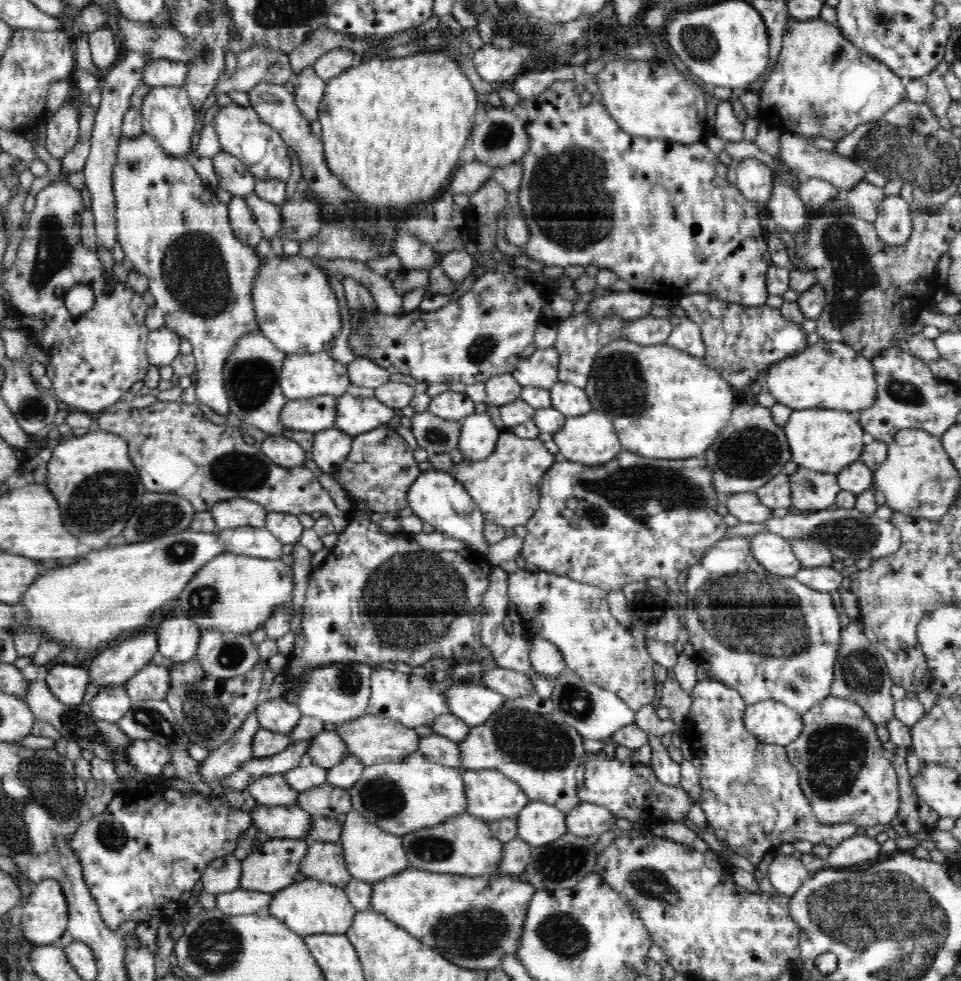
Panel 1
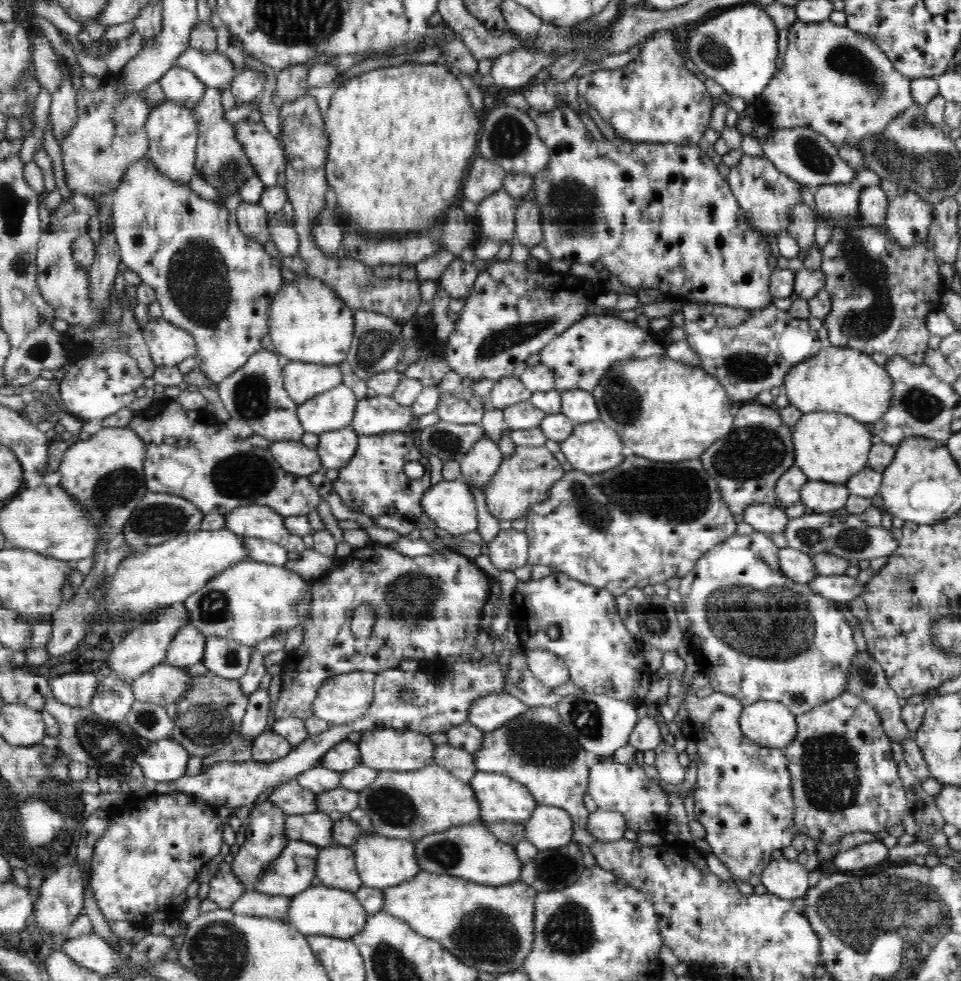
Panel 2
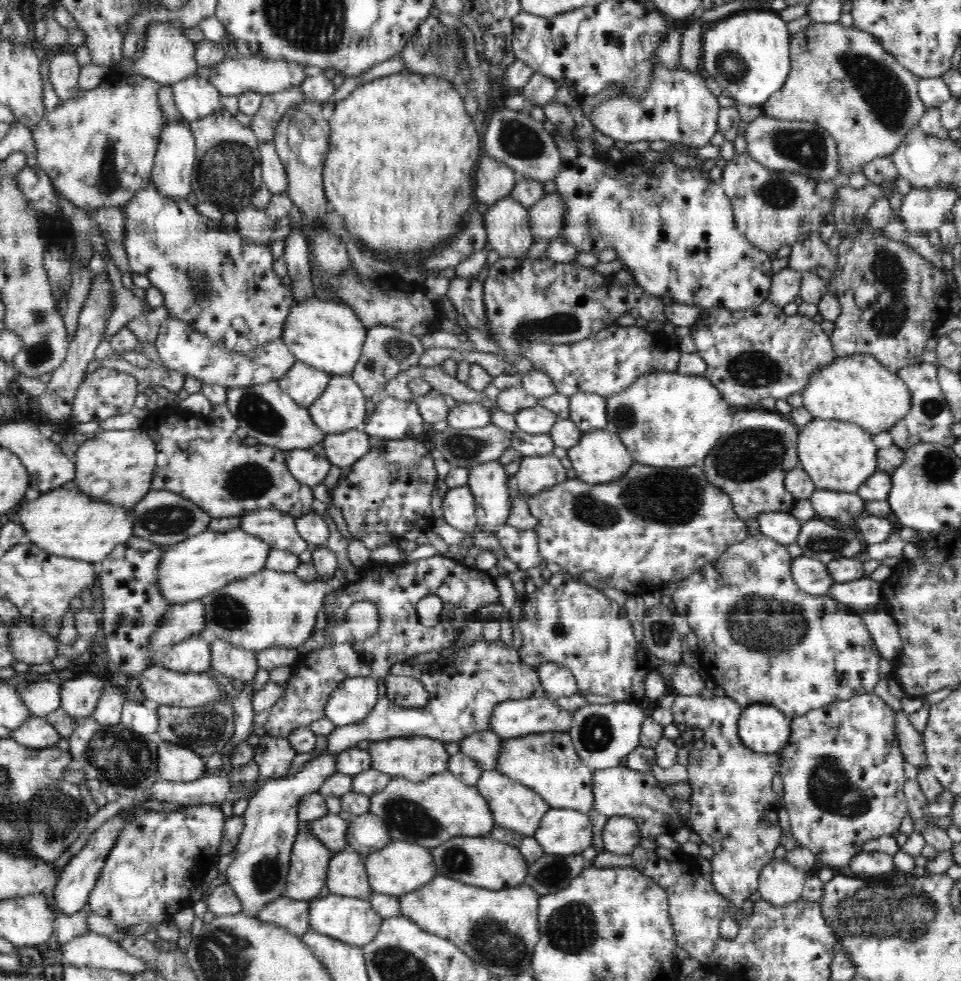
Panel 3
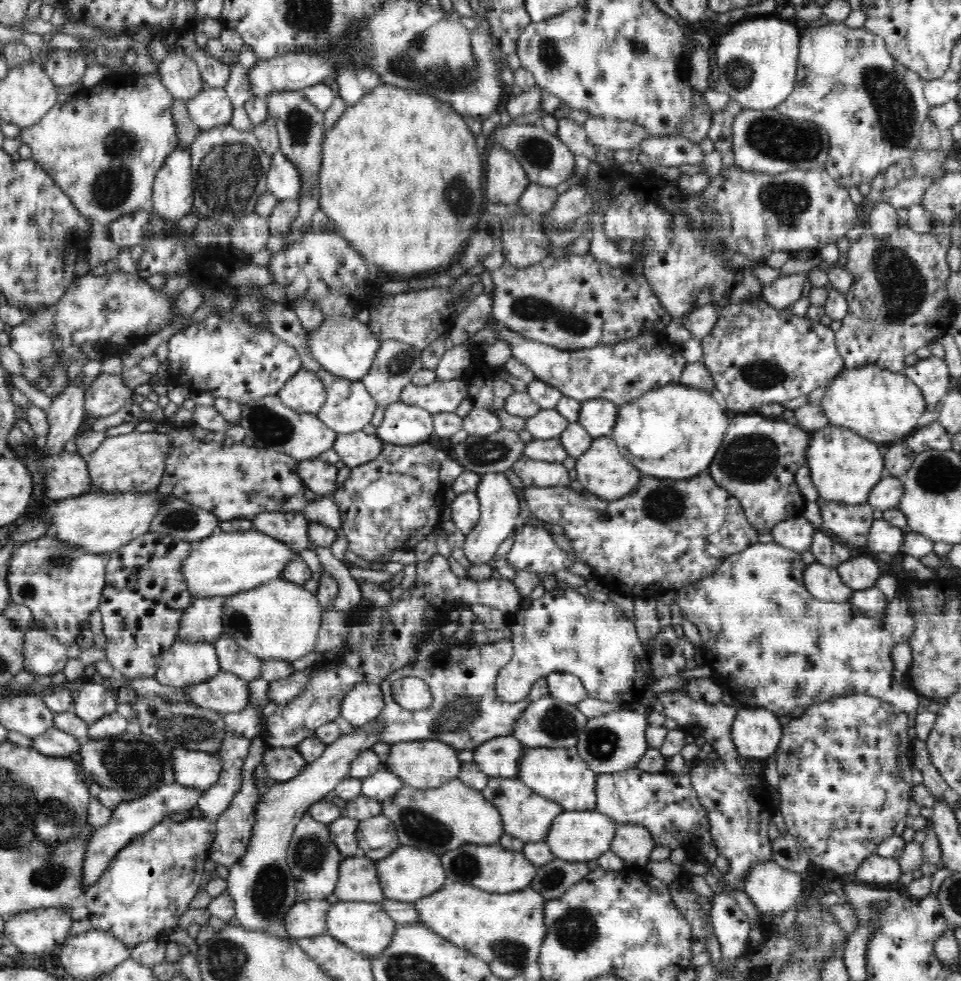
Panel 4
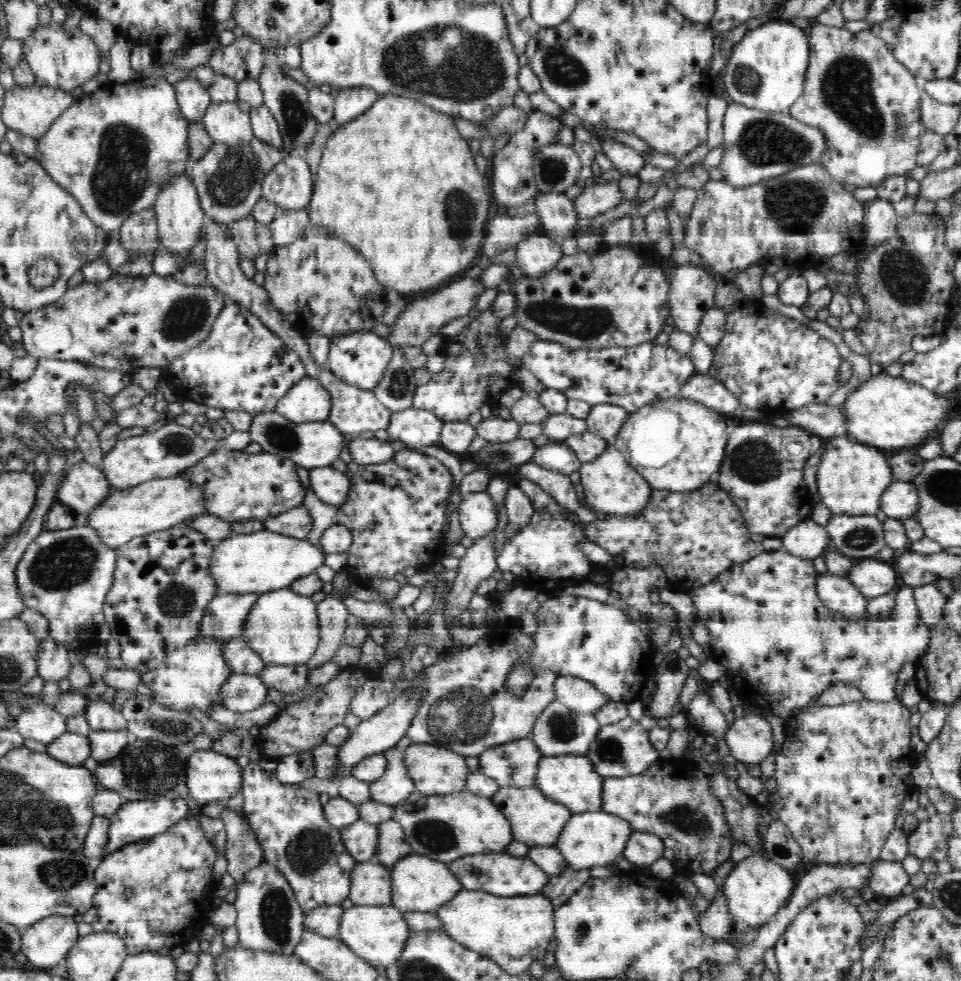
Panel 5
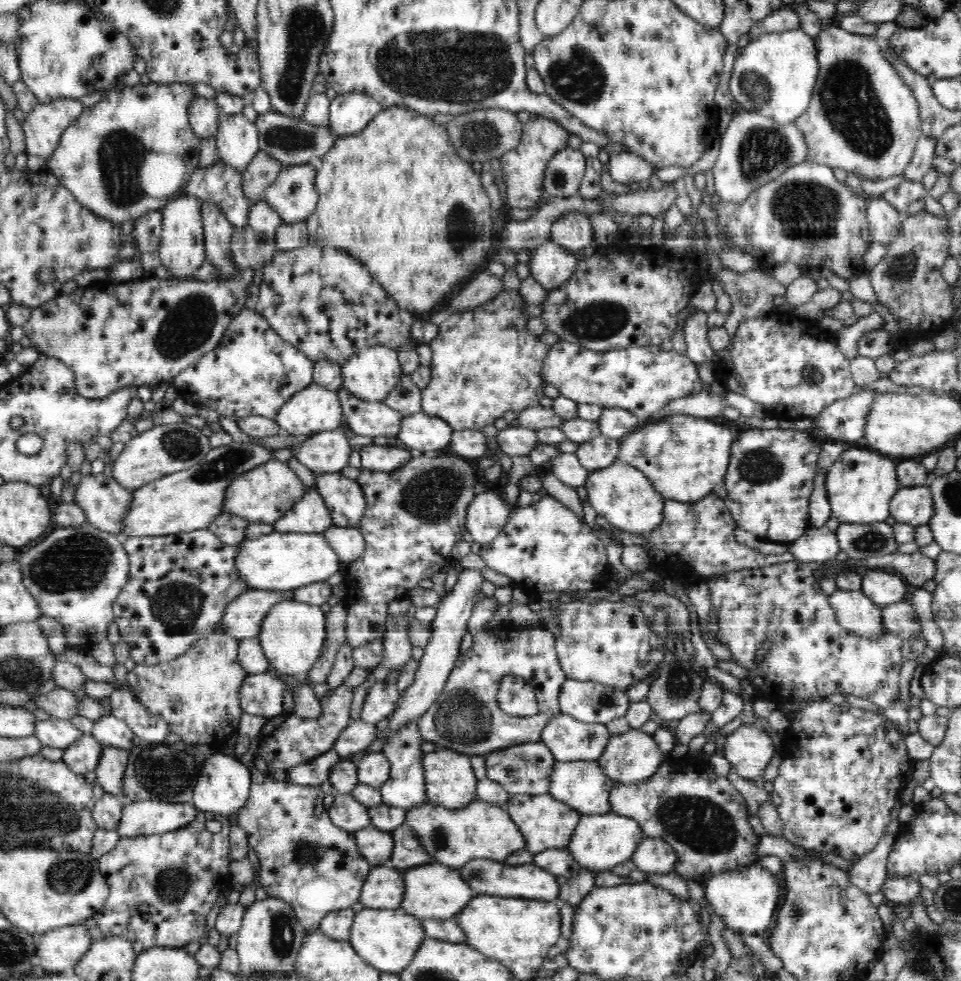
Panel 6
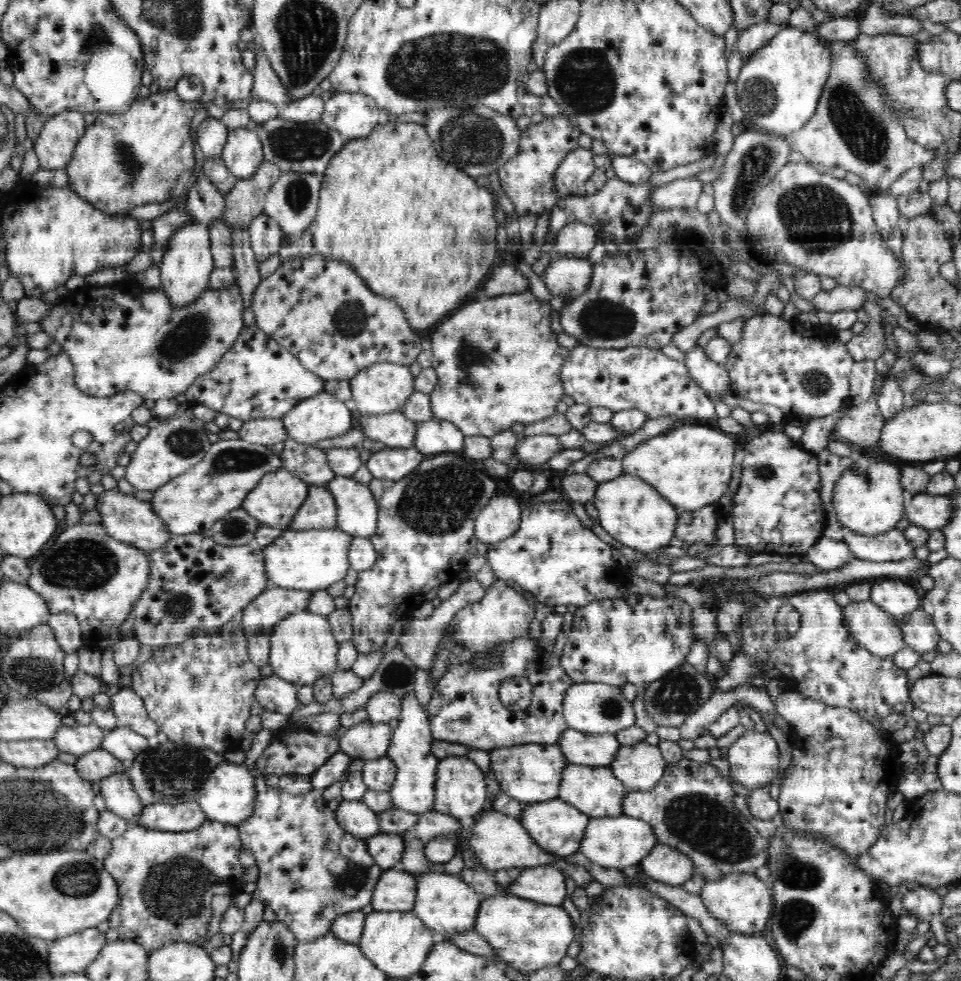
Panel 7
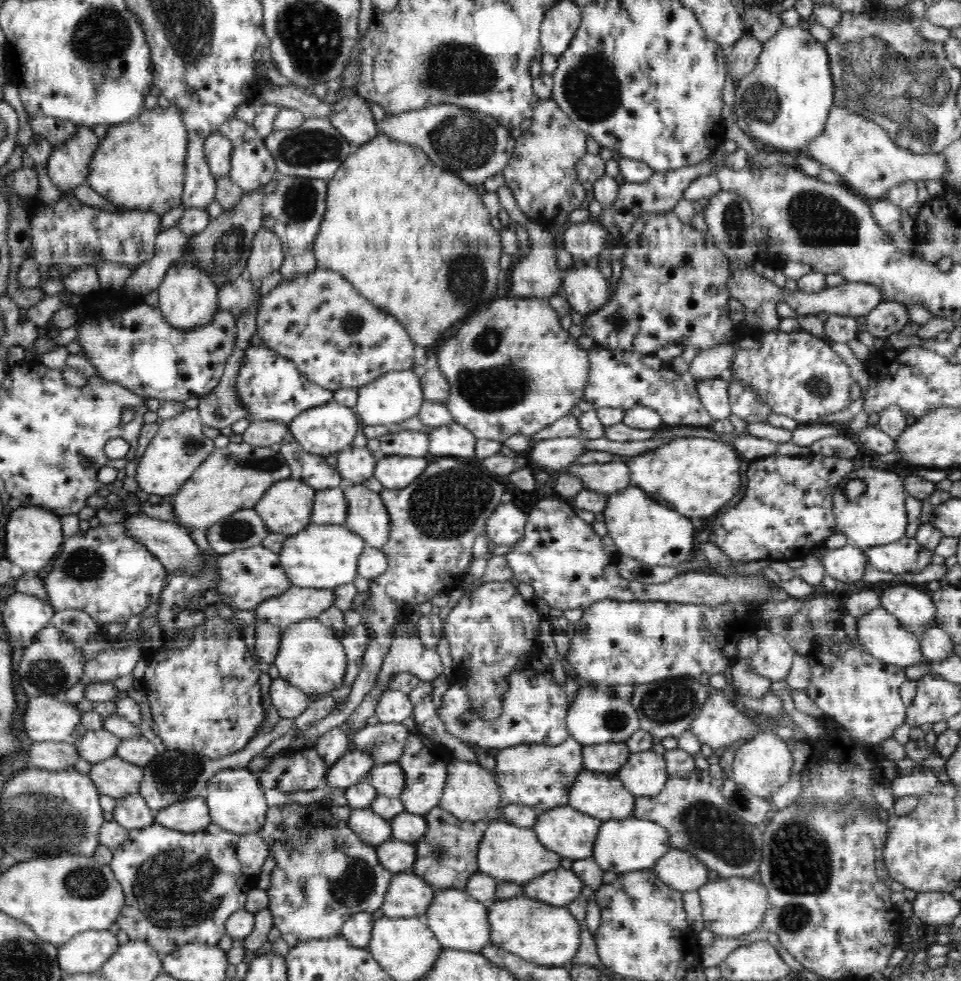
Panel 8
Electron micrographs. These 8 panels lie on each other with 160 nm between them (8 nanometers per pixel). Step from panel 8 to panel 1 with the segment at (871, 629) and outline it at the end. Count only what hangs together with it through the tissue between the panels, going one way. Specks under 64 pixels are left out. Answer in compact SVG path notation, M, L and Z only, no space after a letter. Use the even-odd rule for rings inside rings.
M769 531L754 534L750 549L755 559L774 574L793 577L802 568L791 544L778 534Z

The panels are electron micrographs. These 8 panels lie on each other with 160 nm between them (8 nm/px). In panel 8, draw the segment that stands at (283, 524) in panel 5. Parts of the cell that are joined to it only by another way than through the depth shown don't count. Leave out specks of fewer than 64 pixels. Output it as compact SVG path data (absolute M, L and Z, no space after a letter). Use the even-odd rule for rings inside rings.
M343 485L316 491L311 524L344 524L347 518L347 497Z

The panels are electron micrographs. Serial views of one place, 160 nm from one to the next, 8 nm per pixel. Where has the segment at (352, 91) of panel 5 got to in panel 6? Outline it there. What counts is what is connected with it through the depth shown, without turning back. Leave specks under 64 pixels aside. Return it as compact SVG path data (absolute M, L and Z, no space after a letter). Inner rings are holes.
M349 92L337 95L330 102L329 128L338 137L356 135L382 110L370 95Z

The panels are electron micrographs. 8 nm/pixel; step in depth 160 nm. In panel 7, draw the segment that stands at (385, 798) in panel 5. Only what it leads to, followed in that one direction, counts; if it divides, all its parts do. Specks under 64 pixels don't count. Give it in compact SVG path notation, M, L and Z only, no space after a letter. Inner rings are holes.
M414 691L404 695L402 712L398 719L398 726L393 729L392 742L386 752L386 757L394 762L397 769L389 794L394 807L419 816L434 810L436 770L440 760L431 753L434 738L431 736L429 716L422 709Z

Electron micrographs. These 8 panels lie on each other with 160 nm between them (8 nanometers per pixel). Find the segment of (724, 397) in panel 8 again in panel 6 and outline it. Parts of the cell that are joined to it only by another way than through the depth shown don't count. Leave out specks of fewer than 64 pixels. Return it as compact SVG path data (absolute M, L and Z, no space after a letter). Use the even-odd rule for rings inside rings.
M696 309L686 320L682 333L684 333L687 345L686 356L696 364L712 361L716 351L710 346L707 335L709 332L708 316L702 309Z

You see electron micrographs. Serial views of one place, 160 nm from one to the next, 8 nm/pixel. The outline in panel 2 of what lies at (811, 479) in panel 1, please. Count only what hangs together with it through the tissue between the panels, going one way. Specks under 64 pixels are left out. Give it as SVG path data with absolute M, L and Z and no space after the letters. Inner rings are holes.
M808 479L801 488L800 500L808 512L837 513L847 503L849 489L844 485Z

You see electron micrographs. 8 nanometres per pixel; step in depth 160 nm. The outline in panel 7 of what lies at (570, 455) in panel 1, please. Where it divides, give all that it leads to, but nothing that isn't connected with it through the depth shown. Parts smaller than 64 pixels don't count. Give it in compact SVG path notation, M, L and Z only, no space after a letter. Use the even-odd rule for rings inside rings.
M624 473L612 482L599 483L592 503L598 509L599 524L614 539L620 540L622 544L626 544L634 550L652 552L660 546L670 544L672 536L676 534L678 508L669 503L654 487L649 486L637 476Z

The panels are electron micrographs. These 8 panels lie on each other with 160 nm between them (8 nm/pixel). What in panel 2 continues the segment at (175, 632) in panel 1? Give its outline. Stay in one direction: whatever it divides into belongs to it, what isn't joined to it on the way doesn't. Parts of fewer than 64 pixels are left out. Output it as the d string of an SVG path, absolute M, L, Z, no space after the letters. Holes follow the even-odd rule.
M188 624L170 641L164 662L180 668L203 662L206 643L207 636Z

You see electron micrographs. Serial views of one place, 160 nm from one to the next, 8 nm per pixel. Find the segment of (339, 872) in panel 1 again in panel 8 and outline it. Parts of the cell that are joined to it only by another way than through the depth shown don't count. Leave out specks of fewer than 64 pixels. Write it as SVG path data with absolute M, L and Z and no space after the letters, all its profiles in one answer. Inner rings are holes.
M411 872L395 873L388 887L382 912L388 918L424 916L434 902L435 888Z

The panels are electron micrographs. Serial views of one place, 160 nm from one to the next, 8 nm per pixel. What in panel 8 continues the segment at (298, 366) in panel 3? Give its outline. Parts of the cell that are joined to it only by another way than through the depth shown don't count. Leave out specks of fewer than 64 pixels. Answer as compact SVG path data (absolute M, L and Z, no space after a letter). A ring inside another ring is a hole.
M332 401L323 407L304 411L287 423L287 427L306 452L320 455L321 458L328 458L331 454L339 454L340 451L347 450L346 446L354 440L358 432L358 421L357 412L353 408Z

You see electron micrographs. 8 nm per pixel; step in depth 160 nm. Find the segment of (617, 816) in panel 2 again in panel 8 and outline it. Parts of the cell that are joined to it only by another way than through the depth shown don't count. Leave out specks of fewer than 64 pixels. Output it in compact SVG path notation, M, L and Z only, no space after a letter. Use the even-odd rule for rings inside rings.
M670 847L651 868L664 884L685 893L708 884L708 866L693 854Z

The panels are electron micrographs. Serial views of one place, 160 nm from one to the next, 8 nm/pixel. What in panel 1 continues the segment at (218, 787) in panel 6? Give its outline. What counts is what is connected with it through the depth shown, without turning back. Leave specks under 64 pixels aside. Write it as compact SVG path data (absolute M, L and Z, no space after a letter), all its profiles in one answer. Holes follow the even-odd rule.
M134 739L132 746L126 750L125 762L132 766L135 774L149 776L150 780L163 774L167 764L171 766L173 752L158 742Z

